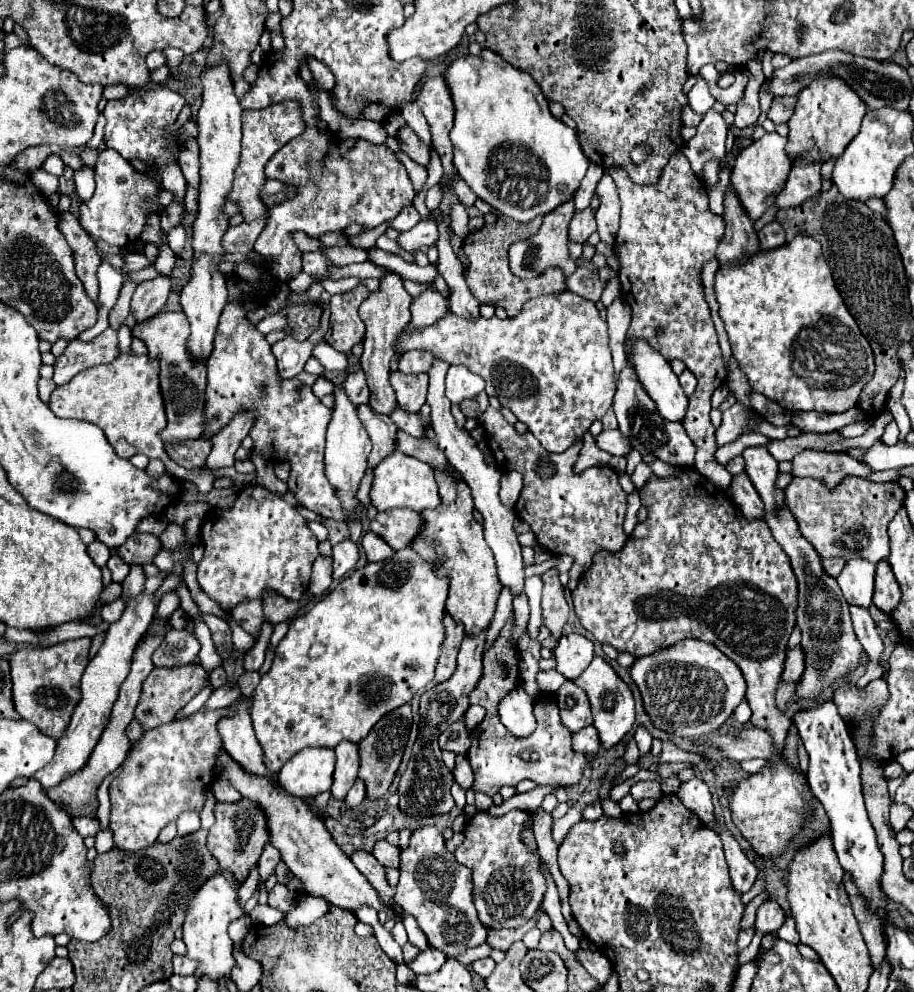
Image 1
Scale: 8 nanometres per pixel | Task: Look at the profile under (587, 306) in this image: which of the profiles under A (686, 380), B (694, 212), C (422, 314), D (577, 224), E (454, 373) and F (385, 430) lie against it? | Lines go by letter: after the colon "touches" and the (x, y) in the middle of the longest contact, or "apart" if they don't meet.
A: apart
B: apart
C: touches (429, 324)
D: apart
E: touches (472, 372)
F: apart

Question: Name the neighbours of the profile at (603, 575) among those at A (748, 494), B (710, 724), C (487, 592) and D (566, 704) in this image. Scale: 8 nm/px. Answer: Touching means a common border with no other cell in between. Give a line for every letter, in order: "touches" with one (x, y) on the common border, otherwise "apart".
A: touches (741, 510)
B: touches (711, 644)
C: apart
D: apart

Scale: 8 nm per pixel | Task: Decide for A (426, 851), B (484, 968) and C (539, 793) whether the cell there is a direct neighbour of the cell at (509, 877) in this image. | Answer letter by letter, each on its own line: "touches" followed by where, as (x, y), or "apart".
A: touches (472, 889)
B: apart
C: touches (509, 810)

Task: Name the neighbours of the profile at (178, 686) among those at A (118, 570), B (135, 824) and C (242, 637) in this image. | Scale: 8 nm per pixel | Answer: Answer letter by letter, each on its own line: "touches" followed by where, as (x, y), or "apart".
A: apart
B: touches (159, 725)
C: apart

